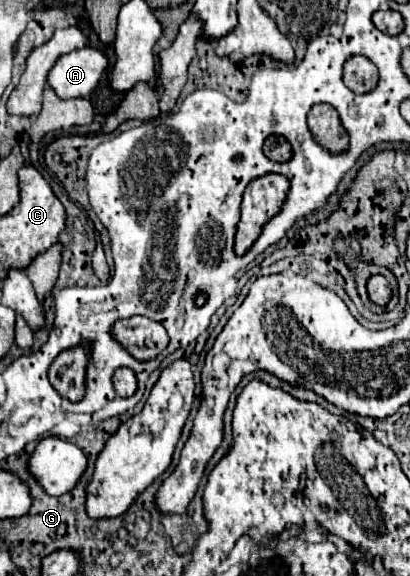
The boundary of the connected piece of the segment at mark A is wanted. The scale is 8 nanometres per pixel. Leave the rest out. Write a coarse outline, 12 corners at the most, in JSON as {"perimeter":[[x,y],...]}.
{"perimeter":[[93,47],[61,55],[47,83],[63,99],[87,97],[107,57]]}

